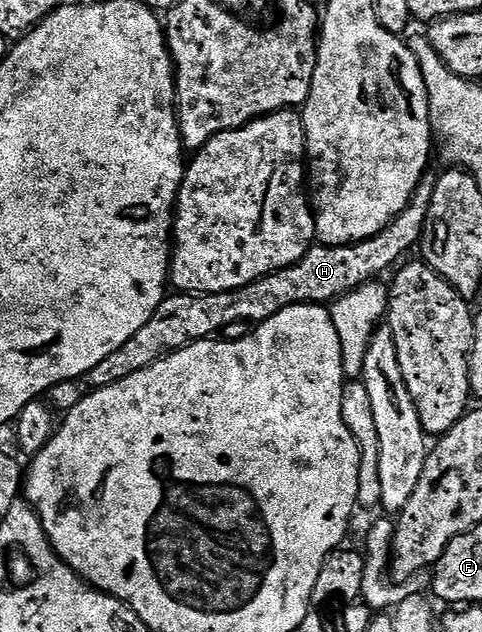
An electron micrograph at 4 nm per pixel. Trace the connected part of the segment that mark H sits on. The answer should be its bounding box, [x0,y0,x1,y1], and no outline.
[85,174,435,389]

